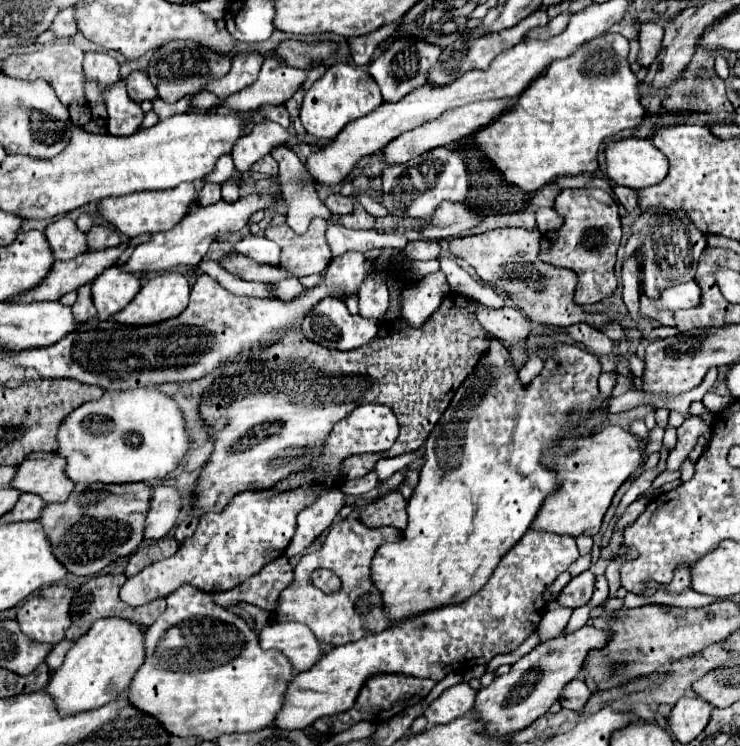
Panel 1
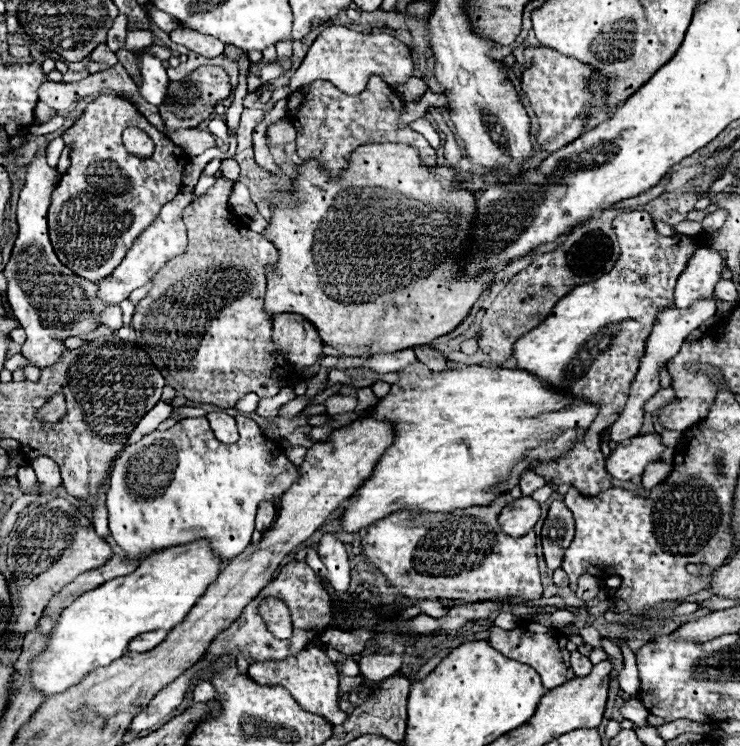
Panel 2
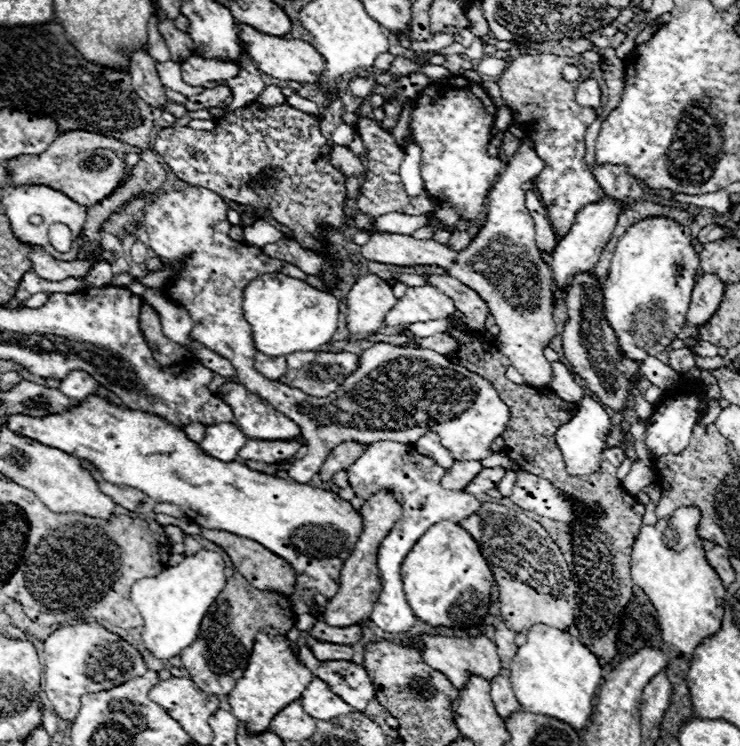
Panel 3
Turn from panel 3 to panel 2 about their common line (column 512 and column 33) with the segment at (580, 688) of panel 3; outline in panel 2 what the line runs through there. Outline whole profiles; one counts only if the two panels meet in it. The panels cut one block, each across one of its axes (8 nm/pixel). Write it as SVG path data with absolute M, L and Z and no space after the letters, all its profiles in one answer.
M198 540L152 554L130 576L114 578L84 592L62 610L48 646L30 662L32 688L44 696L60 694L84 680L94 668L108 666L124 656L136 636L152 630L172 630L216 580L222 566L224 562L216 560L208 540Z

